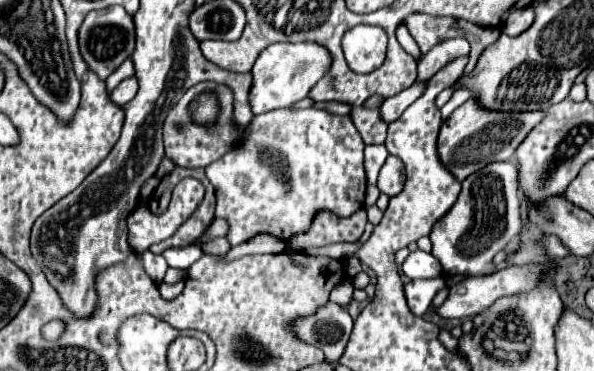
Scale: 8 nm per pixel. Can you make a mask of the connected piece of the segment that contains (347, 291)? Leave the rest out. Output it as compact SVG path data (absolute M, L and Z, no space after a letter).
M345 279L345 281L341 281L341 283L331 291L331 297L329 297L329 299L331 299L333 303L337 303L337 305L347 307L349 301L353 299L353 291L355 291L353 281L351 281L351 279Z

